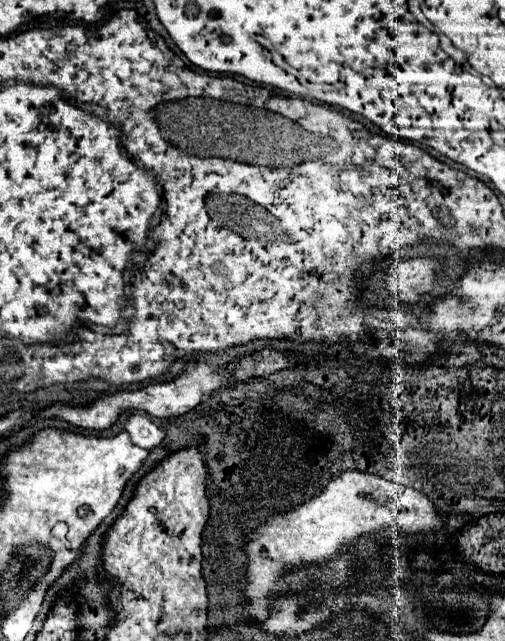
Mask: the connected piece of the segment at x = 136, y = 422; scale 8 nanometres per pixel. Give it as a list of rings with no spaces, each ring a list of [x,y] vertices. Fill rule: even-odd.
[[[130,414],[128,420],[124,422],[124,432],[128,432],[130,440],[136,442],[136,446],[146,448],[146,450],[158,446],[164,438],[162,430],[150,418],[142,414]]]

